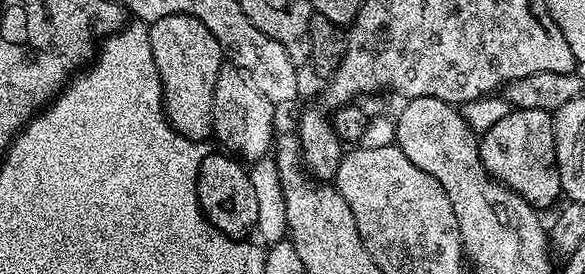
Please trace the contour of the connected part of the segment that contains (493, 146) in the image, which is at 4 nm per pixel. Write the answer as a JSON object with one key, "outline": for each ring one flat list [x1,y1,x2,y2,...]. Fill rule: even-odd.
{"outline":[[512,108,492,128,483,131,479,139,480,155,484,161,484,167,497,182,518,192,522,200,526,200,534,207,557,205,556,197,559,199,562,191,556,167,552,114,549,111,538,108,526,108,525,110]]}

